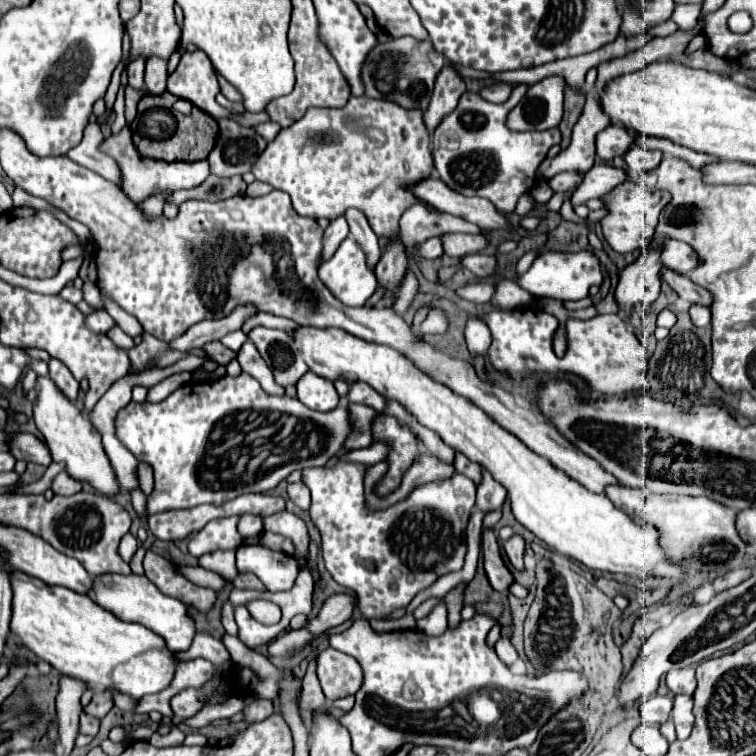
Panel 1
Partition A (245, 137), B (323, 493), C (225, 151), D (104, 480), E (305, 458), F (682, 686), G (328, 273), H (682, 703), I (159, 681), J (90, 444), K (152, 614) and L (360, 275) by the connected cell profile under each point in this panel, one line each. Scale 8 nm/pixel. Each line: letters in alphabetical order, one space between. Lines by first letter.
A C
B
D J
E
F
G L
H
I
K

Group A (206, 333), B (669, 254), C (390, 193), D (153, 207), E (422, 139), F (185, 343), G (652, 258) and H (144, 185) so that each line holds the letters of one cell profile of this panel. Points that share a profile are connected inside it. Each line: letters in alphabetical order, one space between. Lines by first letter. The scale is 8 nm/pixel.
A F
B
C E
D
G
H

